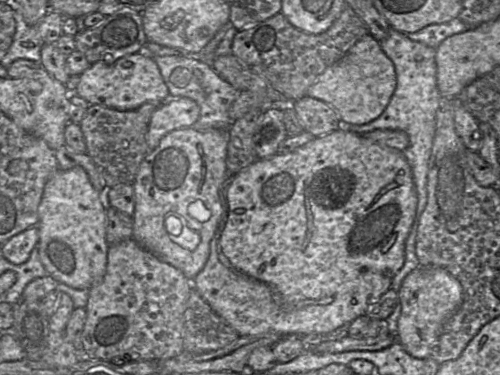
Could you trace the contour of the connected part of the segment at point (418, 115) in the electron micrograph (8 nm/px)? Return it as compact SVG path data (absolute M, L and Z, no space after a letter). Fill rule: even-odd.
M390 28L388 36L380 41L380 46L394 64L397 80L396 89L386 109L378 118L363 125L352 125L339 121L339 129L361 135L374 130L400 130L408 134L409 145L402 152L412 169L418 198L415 217L420 217L427 204L428 162L436 133L436 113L442 97L436 80L436 49L410 40L405 34L393 28Z

